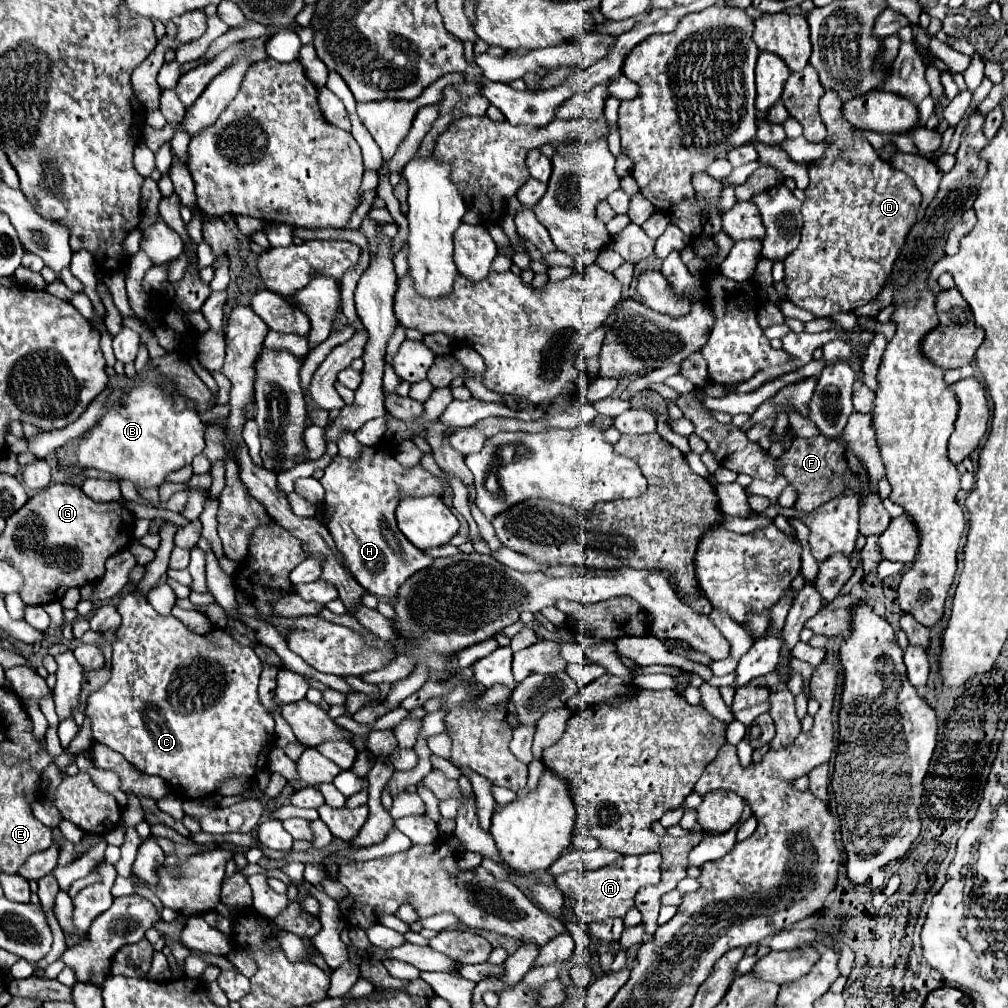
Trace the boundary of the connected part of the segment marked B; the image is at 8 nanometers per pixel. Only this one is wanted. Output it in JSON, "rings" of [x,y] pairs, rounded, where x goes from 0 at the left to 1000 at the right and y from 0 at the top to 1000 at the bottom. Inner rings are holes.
{"rings":[[[140,381],[128,389],[122,403],[112,403],[102,413],[102,417],[90,427],[88,435],[80,437],[74,452],[82,464],[106,466],[114,472],[114,476],[130,476],[134,482],[158,484],[168,468],[174,468],[174,466],[189,460],[191,452],[201,448],[201,444],[203,444],[201,427],[203,427],[203,421],[197,417],[195,409],[191,409],[191,407],[174,409],[172,407],[172,391],[156,385],[154,381]]]}

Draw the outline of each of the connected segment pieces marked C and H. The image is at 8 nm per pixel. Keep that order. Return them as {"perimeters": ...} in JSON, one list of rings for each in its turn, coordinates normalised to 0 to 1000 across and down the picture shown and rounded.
{"perimeters":[[[[136,585],[126,587],[116,599],[116,605],[122,611],[122,619],[112,639],[110,675],[88,690],[86,700],[92,732],[122,748],[126,756],[144,768],[164,772],[180,792],[203,792],[227,770],[253,772],[261,766],[271,740],[271,712],[255,690],[261,659],[251,643],[235,639],[221,625],[211,625],[211,633],[217,635],[209,637],[184,623],[174,611],[158,611],[144,589]]],[[[362,442],[358,454],[352,458],[332,452],[322,464],[318,480],[322,484],[322,498],[332,506],[326,518],[326,530],[342,552],[350,573],[372,591],[394,593],[396,581],[408,569],[424,563],[430,554],[398,530],[392,518],[392,504],[406,492],[438,492],[438,478],[416,460],[412,464],[400,464],[390,454],[390,448],[382,448],[380,442]]]]}

